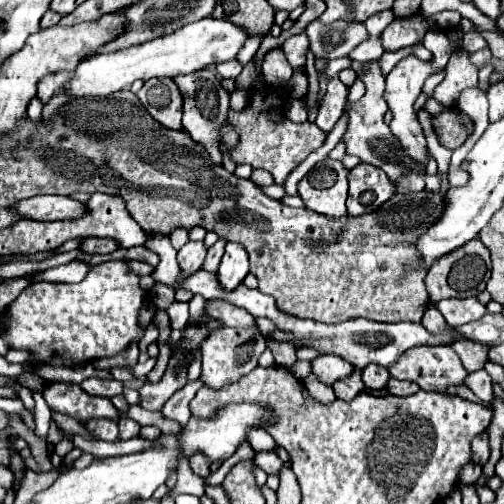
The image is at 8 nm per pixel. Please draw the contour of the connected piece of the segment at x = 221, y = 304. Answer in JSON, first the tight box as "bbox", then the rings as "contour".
{"bbox":[206,301,258,329],"contour":[[[206,301],[206,305],[214,305],[214,313],[218,313],[218,317],[222,317],[222,323],[226,327],[240,327],[240,329],[254,327],[254,329],[258,329],[254,317],[250,313],[246,313],[246,309],[240,309],[228,301]]]}

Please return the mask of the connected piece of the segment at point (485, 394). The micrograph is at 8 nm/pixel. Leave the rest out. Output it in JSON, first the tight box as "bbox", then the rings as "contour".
{"bbox":[466,369,492,407],"contour":[[[480,369],[480,371],[476,371],[476,373],[470,373],[470,377],[466,379],[466,383],[468,383],[468,387],[470,387],[488,407],[492,407],[492,379],[490,379],[490,375],[488,375],[484,369]]]}

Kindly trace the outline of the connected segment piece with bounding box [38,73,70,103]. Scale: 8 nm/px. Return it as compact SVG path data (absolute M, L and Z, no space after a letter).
M58 73L58 75L50 75L50 77L44 77L40 81L40 87L38 87L38 99L42 103L46 103L66 81L68 81L70 73Z

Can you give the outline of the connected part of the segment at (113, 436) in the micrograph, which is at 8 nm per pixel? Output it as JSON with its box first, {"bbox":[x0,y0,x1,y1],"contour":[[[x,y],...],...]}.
{"bbox":[82,419,118,441],"contour":[[[90,419],[82,423],[84,429],[88,429],[94,437],[104,441],[118,441],[118,421],[112,419]]]}

